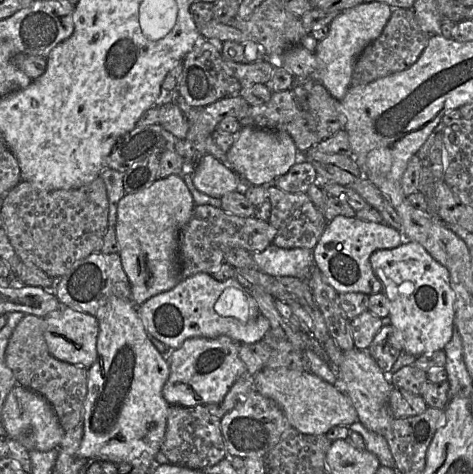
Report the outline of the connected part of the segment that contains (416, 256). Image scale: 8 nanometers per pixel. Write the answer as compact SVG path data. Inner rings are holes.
M415 241L392 249L376 250L370 256L370 263L387 300L395 347L416 357L443 350L452 338L455 318L455 293L451 287L449 271Z

